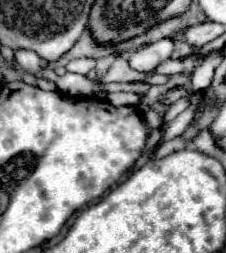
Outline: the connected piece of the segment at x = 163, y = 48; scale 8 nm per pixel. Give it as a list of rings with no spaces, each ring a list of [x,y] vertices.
[[[160,40],[156,44],[144,46],[140,50],[136,50],[134,54],[130,54],[130,68],[138,70],[138,72],[148,72],[152,68],[156,68],[160,62],[168,60],[174,52],[174,40]]]

